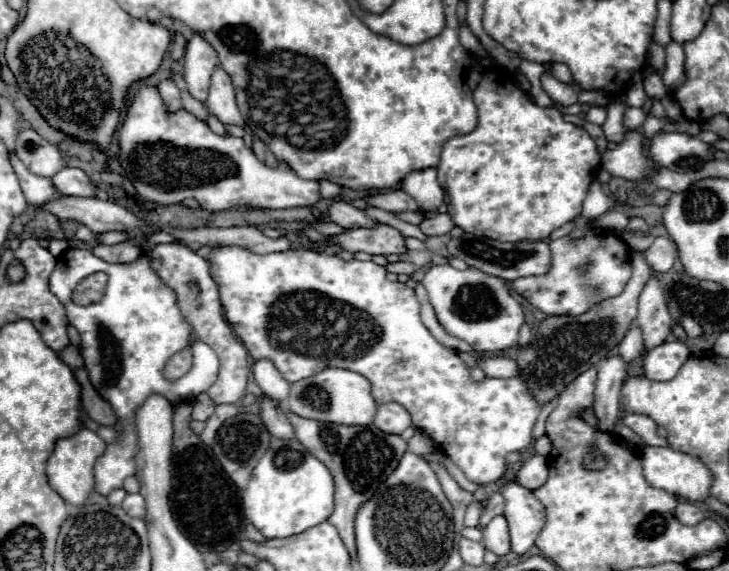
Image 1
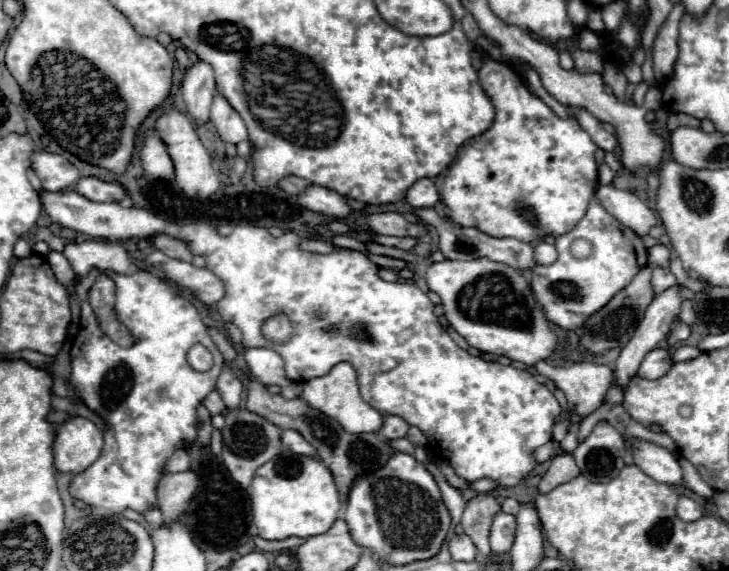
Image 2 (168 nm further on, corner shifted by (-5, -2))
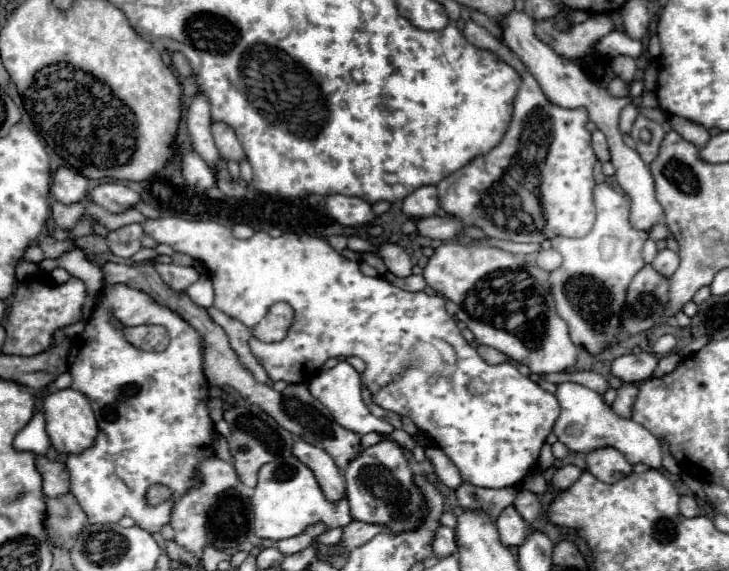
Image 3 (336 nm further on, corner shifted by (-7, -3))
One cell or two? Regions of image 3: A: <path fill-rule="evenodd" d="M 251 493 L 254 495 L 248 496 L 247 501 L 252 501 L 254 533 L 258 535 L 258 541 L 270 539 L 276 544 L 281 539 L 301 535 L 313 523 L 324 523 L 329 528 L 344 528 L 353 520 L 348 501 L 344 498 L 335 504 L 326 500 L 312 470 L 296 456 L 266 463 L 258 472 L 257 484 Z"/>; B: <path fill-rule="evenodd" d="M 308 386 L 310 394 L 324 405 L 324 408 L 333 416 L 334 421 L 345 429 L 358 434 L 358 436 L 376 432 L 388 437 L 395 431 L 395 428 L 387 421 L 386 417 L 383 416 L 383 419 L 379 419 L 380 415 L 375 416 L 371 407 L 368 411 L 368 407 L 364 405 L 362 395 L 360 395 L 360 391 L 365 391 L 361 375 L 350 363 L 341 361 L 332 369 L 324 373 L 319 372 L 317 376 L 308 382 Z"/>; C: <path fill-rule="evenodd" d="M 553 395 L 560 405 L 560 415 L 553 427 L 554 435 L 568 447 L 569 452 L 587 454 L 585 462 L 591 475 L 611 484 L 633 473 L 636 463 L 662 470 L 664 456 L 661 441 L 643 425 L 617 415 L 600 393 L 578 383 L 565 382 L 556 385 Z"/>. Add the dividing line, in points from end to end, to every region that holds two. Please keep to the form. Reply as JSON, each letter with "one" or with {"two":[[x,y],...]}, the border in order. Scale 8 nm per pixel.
{"A":"one","B":"one","C":{"two":[[586,453],[598,447],[616,447],[632,465]]}}

